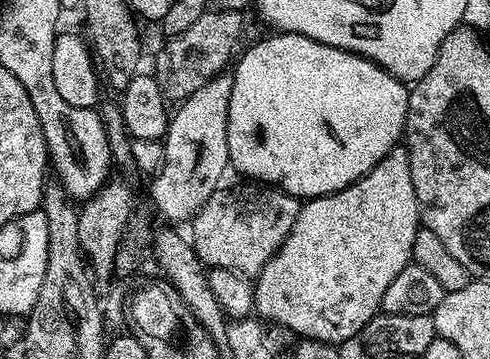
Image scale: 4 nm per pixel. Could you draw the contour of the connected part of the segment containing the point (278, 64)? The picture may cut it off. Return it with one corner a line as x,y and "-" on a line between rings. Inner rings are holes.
270,33
267,39
262,39
259,43
254,43
250,48
248,47
237,56
232,67
232,78
230,80
232,97
230,98
230,112
228,113
228,149
230,150
230,167
242,174
239,176
250,181
276,185
282,191
288,192
289,195
297,195
299,200
305,201
314,199
318,195
331,195
348,185
352,185
357,179
367,175
390,150
399,146
406,129
410,93
407,84
400,82
396,77
392,77
383,67
376,65
371,59
365,59
362,55
355,55
352,51
342,51
332,45
324,45
320,41
309,39
303,35
291,35
289,33

